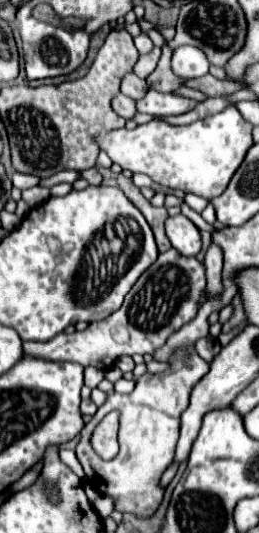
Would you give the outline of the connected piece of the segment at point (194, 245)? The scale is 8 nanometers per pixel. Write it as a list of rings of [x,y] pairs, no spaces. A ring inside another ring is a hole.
[[[184,215],[166,219],[166,235],[172,247],[182,255],[196,255],[202,247],[198,227]]]

